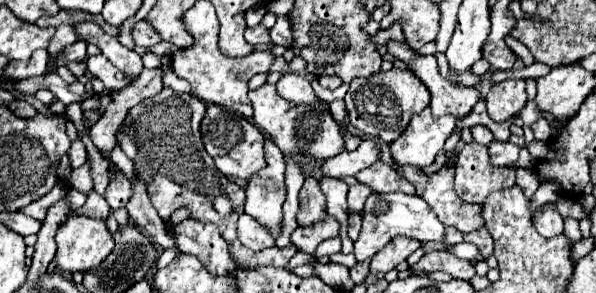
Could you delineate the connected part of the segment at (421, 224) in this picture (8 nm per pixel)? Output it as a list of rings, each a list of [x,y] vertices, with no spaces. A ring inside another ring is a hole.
[[[372,193],[366,199],[364,209],[362,209],[362,231],[360,231],[358,241],[354,243],[356,261],[362,263],[362,261],[370,259],[374,253],[378,253],[396,235],[408,235],[408,237],[414,237],[414,239],[418,239],[422,243],[438,241],[444,235],[444,225],[436,219],[436,215],[432,215],[432,209],[428,207],[428,203],[424,199],[420,199],[418,195]],[[402,225],[404,225],[404,229],[408,227],[408,231],[404,231]]]

